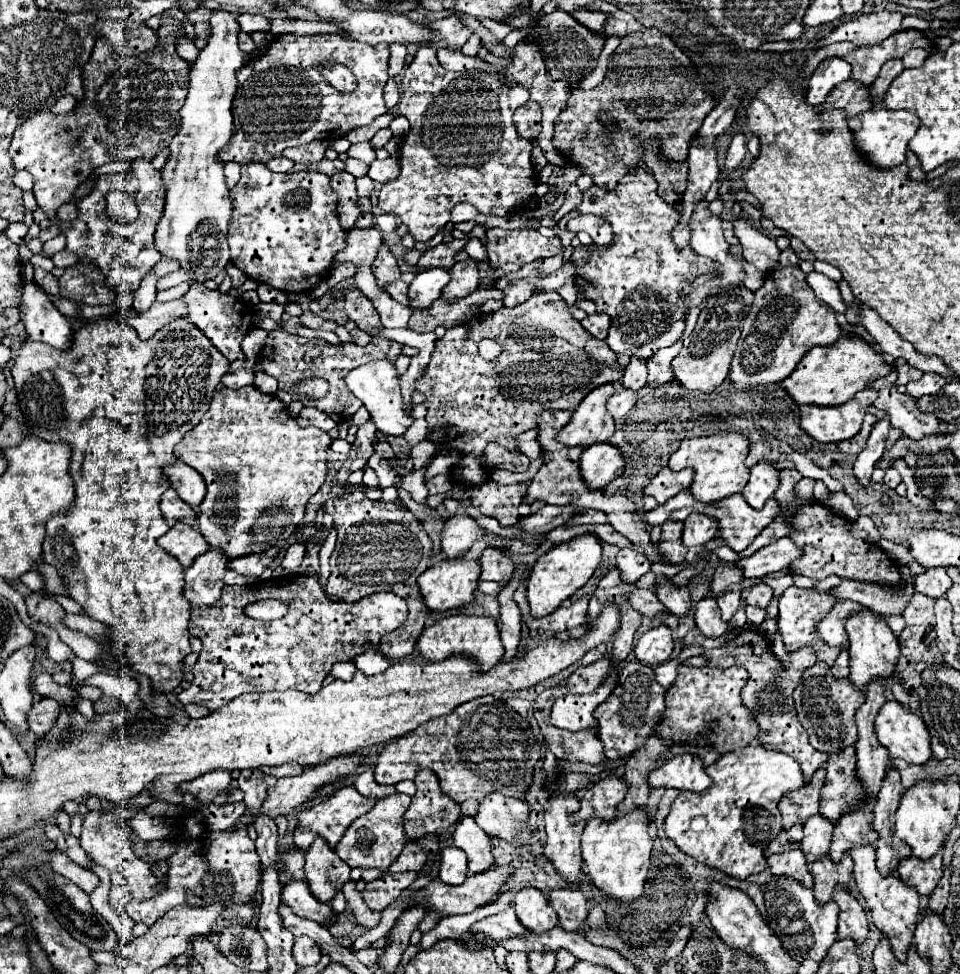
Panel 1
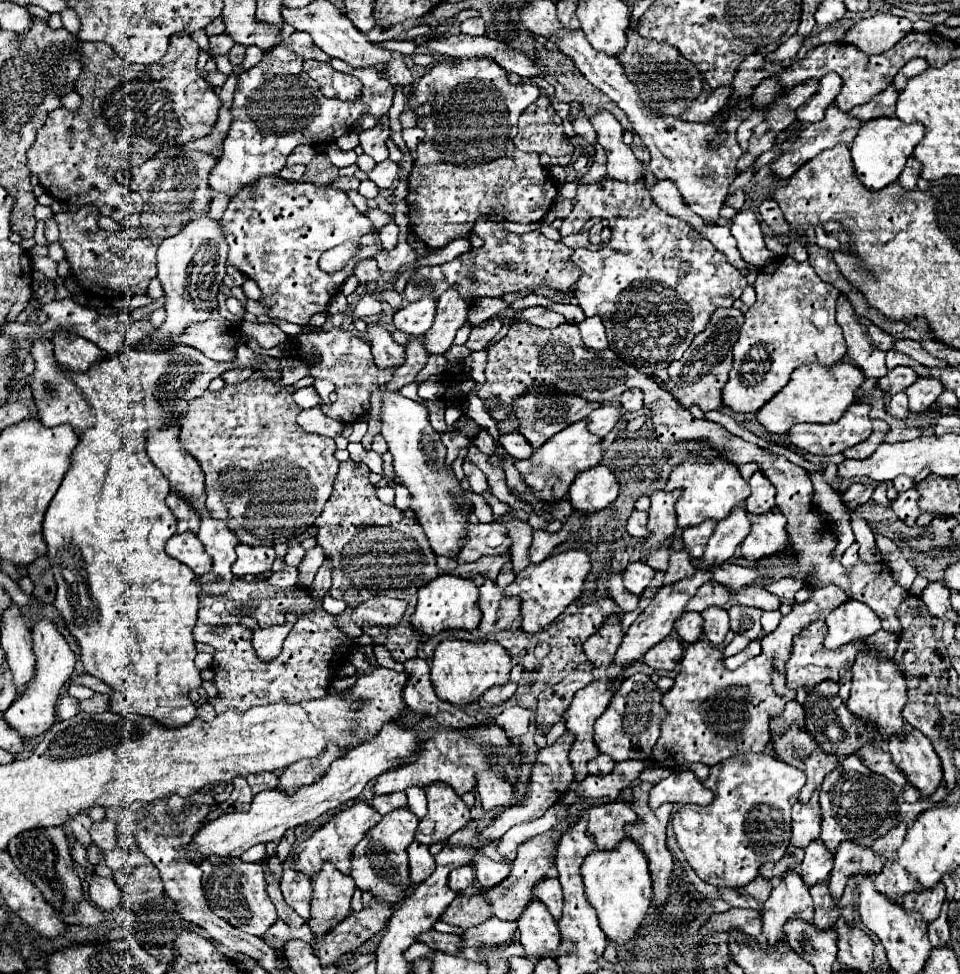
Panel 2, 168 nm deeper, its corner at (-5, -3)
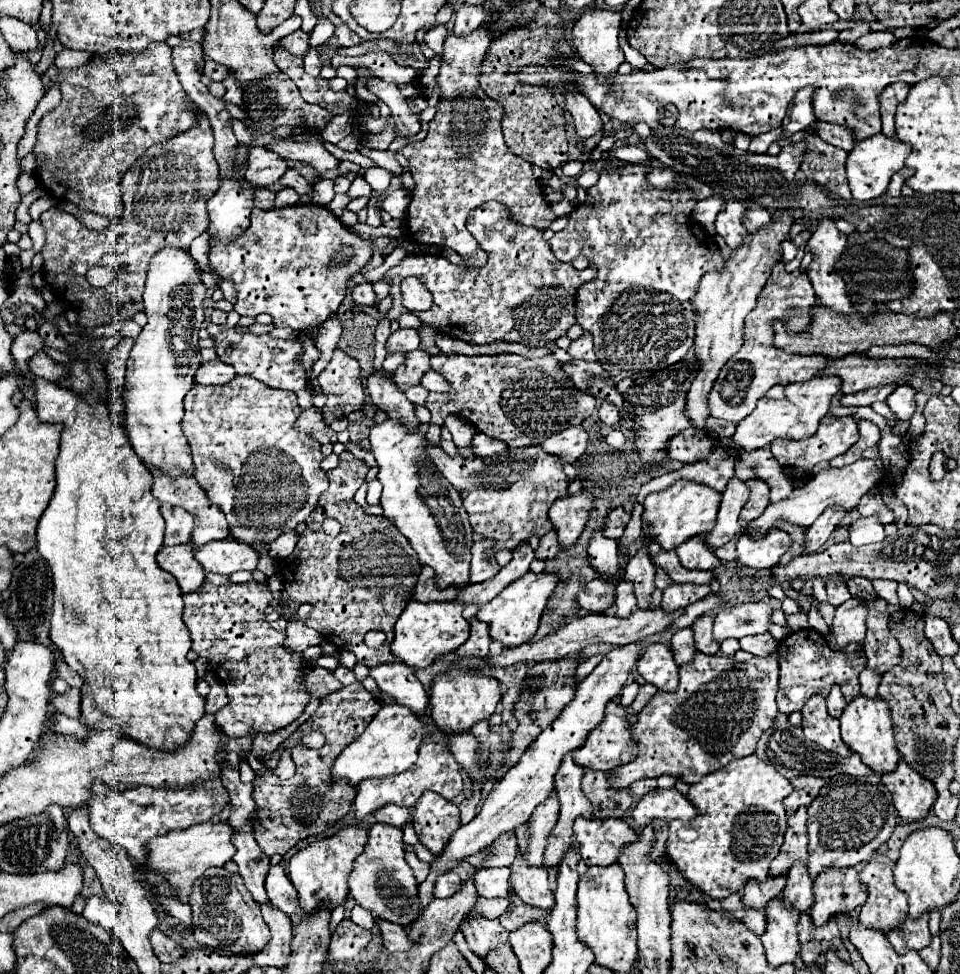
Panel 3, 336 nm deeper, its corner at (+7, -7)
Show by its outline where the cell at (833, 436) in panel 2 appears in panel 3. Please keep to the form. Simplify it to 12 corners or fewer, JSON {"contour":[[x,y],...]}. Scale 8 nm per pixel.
{"contour":[[853,416],[821,420],[805,440],[777,438],[781,466],[811,472],[845,454],[857,440]]}

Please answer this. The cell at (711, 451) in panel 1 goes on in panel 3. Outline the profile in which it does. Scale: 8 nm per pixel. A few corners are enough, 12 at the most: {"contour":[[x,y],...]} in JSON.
{"contour":[[677,480],[645,498],[665,550],[715,526],[721,492]]}

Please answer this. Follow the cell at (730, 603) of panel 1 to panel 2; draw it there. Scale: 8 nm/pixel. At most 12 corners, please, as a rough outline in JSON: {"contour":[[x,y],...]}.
{"contour":[[731,606],[731,630],[749,640],[761,634],[763,610]]}

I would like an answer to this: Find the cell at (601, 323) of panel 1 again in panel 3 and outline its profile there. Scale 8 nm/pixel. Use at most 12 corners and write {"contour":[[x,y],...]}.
{"contour":[[583,334],[567,348],[573,358],[593,362],[591,334]]}

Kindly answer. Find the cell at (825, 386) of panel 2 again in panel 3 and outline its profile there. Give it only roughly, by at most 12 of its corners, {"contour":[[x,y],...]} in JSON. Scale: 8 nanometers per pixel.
{"contour":[[837,376],[773,386],[737,424],[743,450],[813,436]]}

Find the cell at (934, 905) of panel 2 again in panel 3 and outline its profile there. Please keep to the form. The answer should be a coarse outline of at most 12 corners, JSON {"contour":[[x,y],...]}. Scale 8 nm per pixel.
{"contour":[[907,916],[903,930],[887,934],[899,954],[929,946],[927,920]]}

